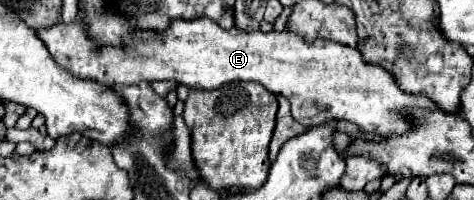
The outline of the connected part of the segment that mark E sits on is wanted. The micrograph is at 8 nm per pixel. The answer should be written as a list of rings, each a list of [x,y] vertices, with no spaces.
[[[207,17],[195,21],[171,21],[171,29],[159,33],[155,41],[141,41],[131,49],[91,49],[79,21],[69,25],[57,23],[39,29],[37,35],[45,41],[53,59],[79,79],[93,79],[103,85],[139,85],[143,81],[177,81],[189,89],[219,89],[231,81],[255,81],[267,91],[285,95],[291,103],[291,115],[305,127],[319,125],[327,119],[343,119],[359,125],[363,131],[373,131],[383,137],[399,137],[413,129],[409,111],[417,105],[437,111],[439,107],[429,97],[405,93],[387,69],[379,69],[363,61],[359,49],[335,43],[307,43],[299,35],[287,31],[239,31],[221,29]]]

